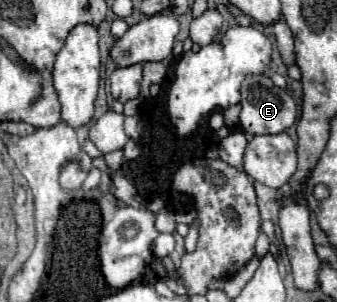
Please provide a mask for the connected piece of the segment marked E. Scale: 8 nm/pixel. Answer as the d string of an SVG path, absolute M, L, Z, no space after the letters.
M246 76L242 82L242 100L240 100L240 124L248 134L278 134L288 130L296 122L296 104L286 90L278 88L268 76Z

